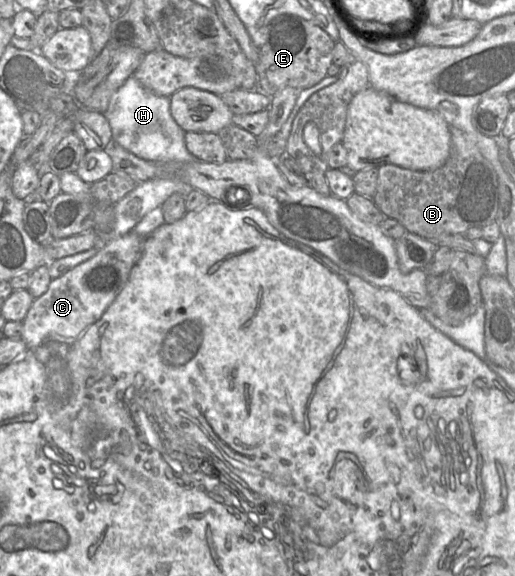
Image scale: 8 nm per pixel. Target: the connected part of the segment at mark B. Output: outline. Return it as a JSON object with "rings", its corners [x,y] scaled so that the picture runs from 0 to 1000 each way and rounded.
{"rings":[[[872,219],[874,267],[868,280],[839,297],[806,297],[753,285],[734,290],[736,306],[724,349],[753,377],[775,384],[792,403],[847,420],[852,410],[901,406],[915,394],[938,396],[963,385],[969,356],[967,307],[951,281],[938,273],[913,238],[895,224]]]}

